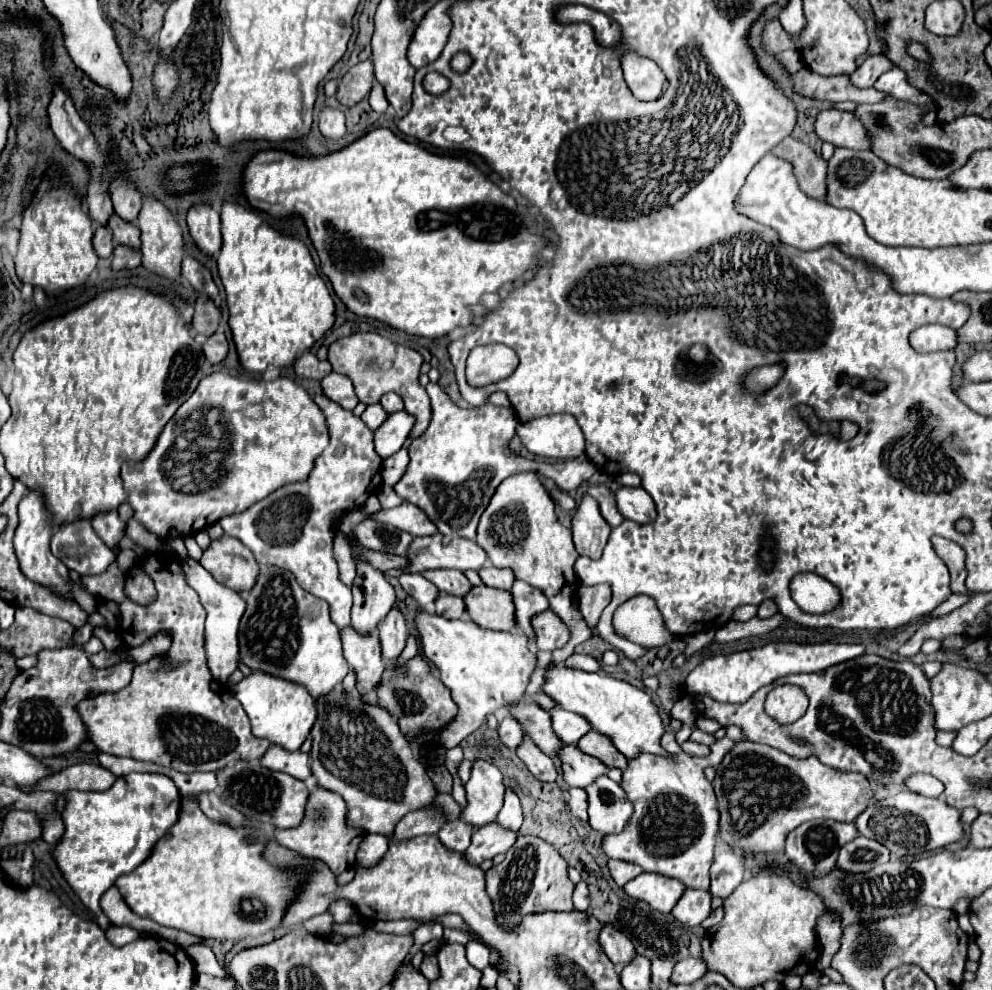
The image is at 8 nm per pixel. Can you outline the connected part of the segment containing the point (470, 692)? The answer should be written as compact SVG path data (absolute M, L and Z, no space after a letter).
M419 613L415 627L419 631L425 657L435 663L439 677L451 689L451 695L459 705L457 717L441 733L441 743L447 749L459 745L467 735L479 729L487 721L487 715L497 709L513 707L523 699L537 667L537 655L529 649L527 635L521 635L519 631L489 631L469 619L449 621L431 613Z

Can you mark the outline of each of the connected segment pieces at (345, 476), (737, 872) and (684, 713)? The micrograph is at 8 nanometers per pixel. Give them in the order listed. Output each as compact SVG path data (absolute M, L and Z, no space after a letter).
M313 395L313 401L325 415L329 445L315 459L307 481L287 483L249 509L221 517L219 525L225 535L239 537L253 551L257 563L287 567L299 579L301 587L331 605L331 619L343 629L351 621L351 589L339 581L339 569L333 557L333 517L337 511L359 509L369 495L377 493L383 459L375 453L373 431L361 417L345 411L325 395Z
M719 849L711 865L709 893L713 897L727 899L735 891L735 887L743 881L743 877L745 877L743 859L735 855L731 849Z
M683 695L683 697L675 703L671 715L673 715L673 717L679 717L679 719L683 721L683 727L677 731L677 741L679 741L679 743L687 741L689 735L693 733L693 729L695 729L695 717L697 717L697 711L695 711L693 705L691 705L691 697L689 697L689 695Z

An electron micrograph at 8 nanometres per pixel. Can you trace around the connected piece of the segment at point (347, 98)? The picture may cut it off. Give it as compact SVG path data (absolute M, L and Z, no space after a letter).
M361 61L355 67L351 67L345 77L339 81L339 89L337 89L337 101L345 107L353 107L357 105L363 97L369 95L371 85L373 85L373 63Z

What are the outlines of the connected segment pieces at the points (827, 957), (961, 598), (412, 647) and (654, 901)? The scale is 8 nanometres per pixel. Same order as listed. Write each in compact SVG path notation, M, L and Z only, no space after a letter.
M825 913L823 919L819 919L819 945L821 945L821 953L817 959L817 969L823 971L827 967L831 967L831 959L835 955L835 951L839 951L839 939L841 939L841 925L839 919L835 919L831 913Z
M953 593L945 603L941 603L941 605L937 607L931 615L933 615L933 617L939 617L941 613L943 613L943 615L947 615L951 609L961 607L961 605L963 605L963 603L967 603L967 601L969 601L969 595L967 595L967 593Z
M411 633L409 635L409 639L407 639L407 643L405 643L405 649L403 649L403 659L401 661L405 661L405 659L411 659L411 657L415 657L419 653L419 641L417 641L417 635L415 633Z
M643 873L629 881L623 889L629 897L643 899L657 911L671 913L671 909L685 891L685 885L679 879L671 879L659 873Z

